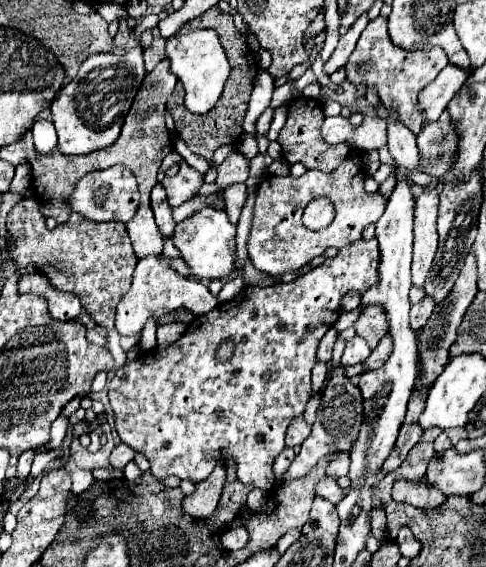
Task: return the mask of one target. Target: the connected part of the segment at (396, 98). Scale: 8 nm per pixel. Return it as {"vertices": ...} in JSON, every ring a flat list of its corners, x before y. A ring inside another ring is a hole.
{"vertices":[[376,17,368,23,360,41,346,63,346,79,354,85,364,83,366,87,376,87,380,95,380,105,388,111,394,111,406,127,418,137,424,127,424,115,418,109,420,91,436,79,436,75,448,65,448,57,444,49,422,49,422,51,404,51,396,47,388,37,388,23,384,17]]}

